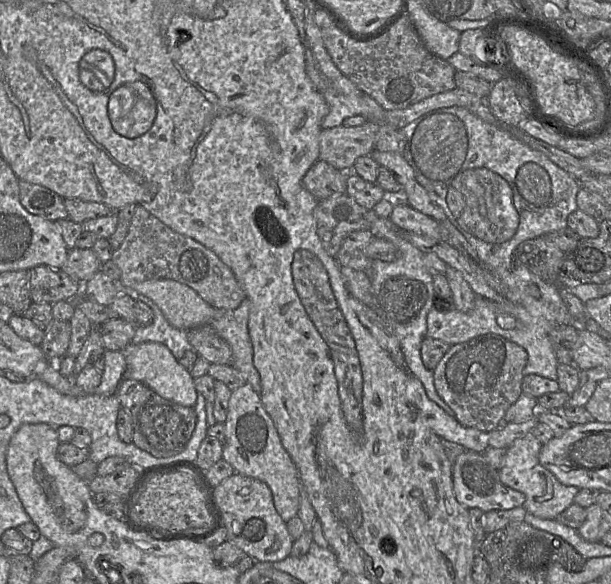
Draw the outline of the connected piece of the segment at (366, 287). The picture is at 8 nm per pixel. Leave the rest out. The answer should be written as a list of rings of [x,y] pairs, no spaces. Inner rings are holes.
[[[454,106],[435,110],[399,130],[399,153],[412,167],[415,180],[424,188],[430,200],[442,208],[447,219],[475,250],[477,260],[504,285],[504,297],[499,301],[491,301],[484,297],[476,296],[474,307],[468,312],[456,310],[452,307],[452,302],[450,304],[443,303],[441,304],[443,305],[442,307],[435,297],[433,276],[425,267],[424,253],[408,242],[404,237],[405,232],[393,224],[389,218],[377,218],[371,225],[370,232],[374,238],[393,243],[399,251],[399,256],[393,262],[374,260],[370,262],[370,269],[367,272],[341,266],[340,271],[343,281],[350,295],[368,307],[373,308],[373,294],[379,292],[381,286],[388,279],[406,277],[424,283],[427,289],[427,299],[419,314],[407,323],[386,323],[391,326],[399,340],[408,373],[421,381],[428,398],[449,416],[455,417],[454,412],[438,395],[434,385],[434,373],[424,366],[421,359],[421,345],[425,337],[438,339],[452,346],[484,334],[500,335],[518,344],[527,352],[528,360],[523,369],[524,376],[536,374],[557,381],[558,364],[574,365],[574,363],[570,351],[555,348],[555,344],[550,339],[550,331],[561,325],[571,324],[573,320],[560,297],[558,284],[546,283],[533,274],[525,265],[513,264],[513,251],[525,240],[567,227],[568,216],[578,209],[576,196],[581,187],[579,181],[554,164],[543,153],[513,138],[500,127],[484,122],[465,107]],[[499,313],[508,313],[514,316],[517,320],[517,327],[512,330],[501,328],[496,321],[496,316]]]

